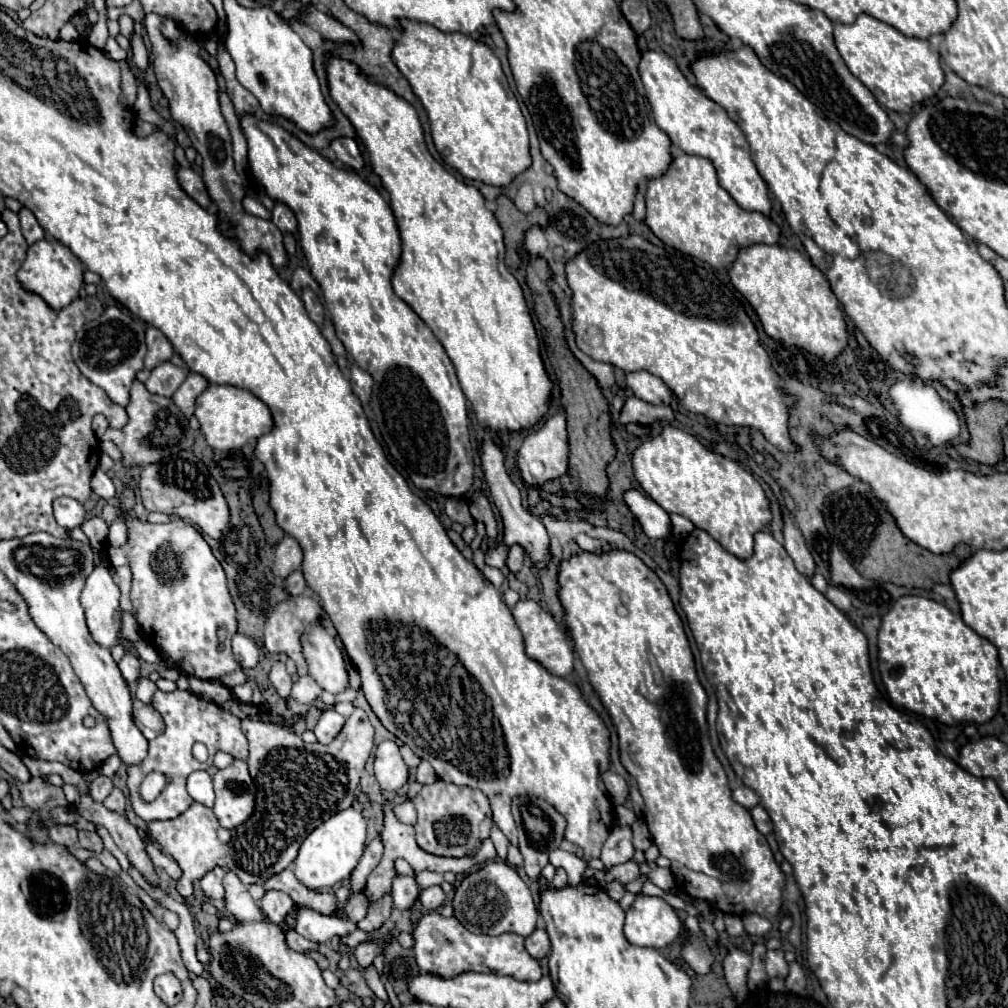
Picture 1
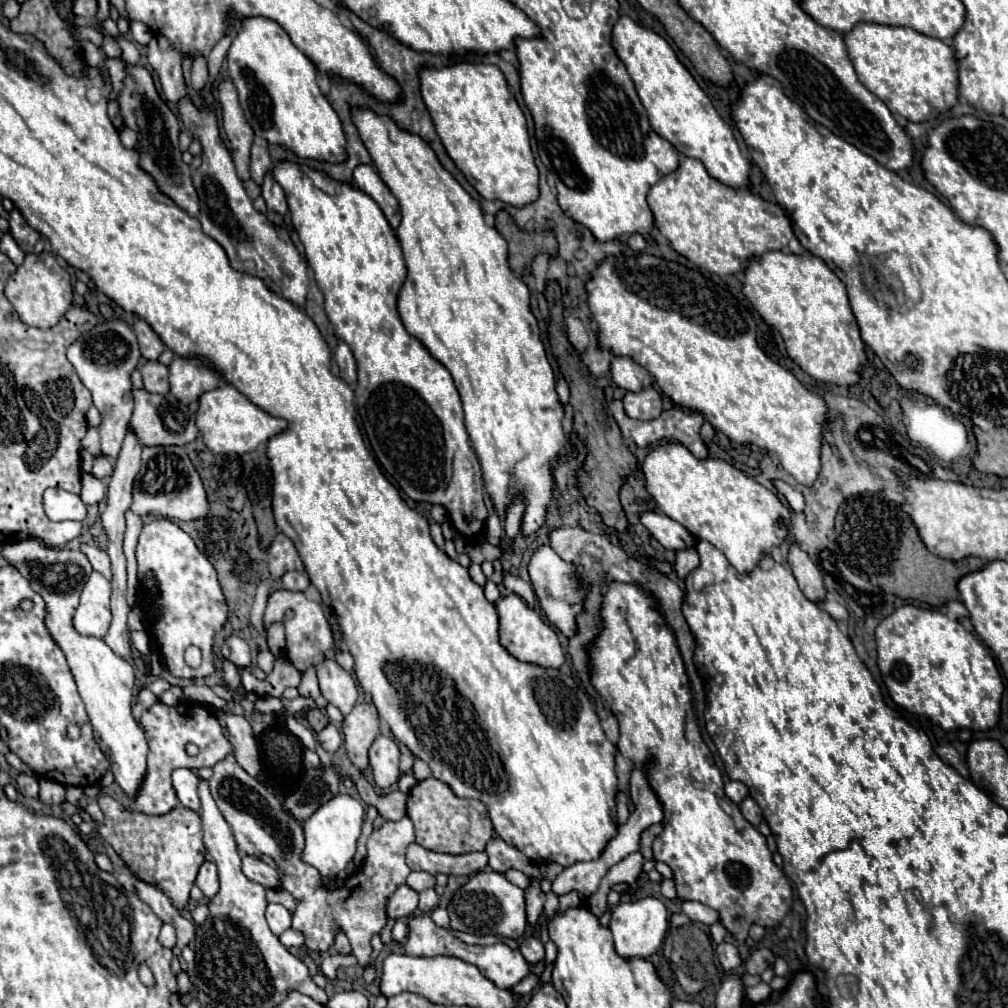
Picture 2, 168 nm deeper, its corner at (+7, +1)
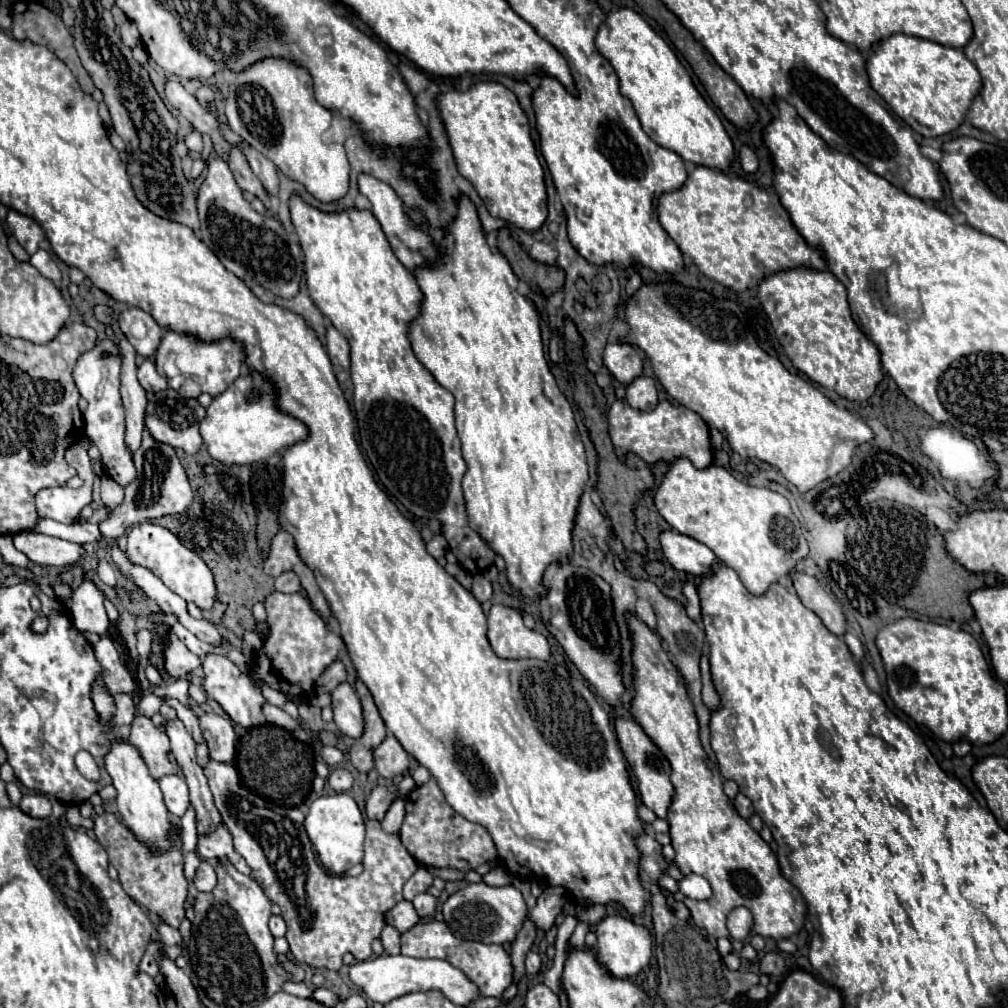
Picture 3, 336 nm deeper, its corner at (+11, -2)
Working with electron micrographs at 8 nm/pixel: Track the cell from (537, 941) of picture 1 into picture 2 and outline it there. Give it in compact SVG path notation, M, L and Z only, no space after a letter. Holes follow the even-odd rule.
M530 936L530 938L526 938L522 942L520 952L522 952L522 956L526 958L528 964L536 964L536 962L540 962L544 958L544 944L538 938Z

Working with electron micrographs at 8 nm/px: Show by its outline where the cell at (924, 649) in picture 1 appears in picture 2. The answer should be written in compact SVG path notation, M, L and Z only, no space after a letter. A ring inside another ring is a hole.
M906 604L882 620L882 624L876 628L876 644L878 668L884 676L888 694L898 706L906 708L912 714L928 716L944 730L988 730L996 726L1004 692L1000 672L988 650L970 632L966 632L960 622L950 620L946 614Z

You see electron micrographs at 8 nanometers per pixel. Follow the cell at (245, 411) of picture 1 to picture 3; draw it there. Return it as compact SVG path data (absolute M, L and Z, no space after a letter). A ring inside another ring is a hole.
M242 373L242 377L236 379L222 395L214 397L200 423L200 435L210 457L224 465L248 465L306 439L306 425L278 411L274 399L274 389L264 377L246 373Z

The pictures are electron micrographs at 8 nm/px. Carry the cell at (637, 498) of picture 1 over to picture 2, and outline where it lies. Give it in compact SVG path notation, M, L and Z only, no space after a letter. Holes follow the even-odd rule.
M644 512L642 524L650 530L650 534L668 550L686 550L696 548L696 538L678 522L658 512Z

